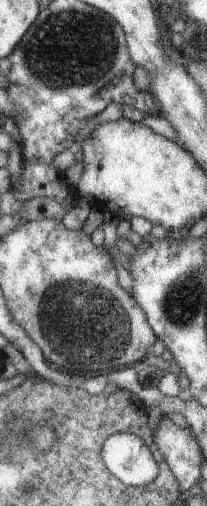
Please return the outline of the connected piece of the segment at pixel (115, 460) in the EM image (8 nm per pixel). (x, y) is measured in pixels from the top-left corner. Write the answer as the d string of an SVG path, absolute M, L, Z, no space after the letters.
M110 434L100 450L105 468L124 485L142 487L157 476L158 464L149 447L138 436Z

